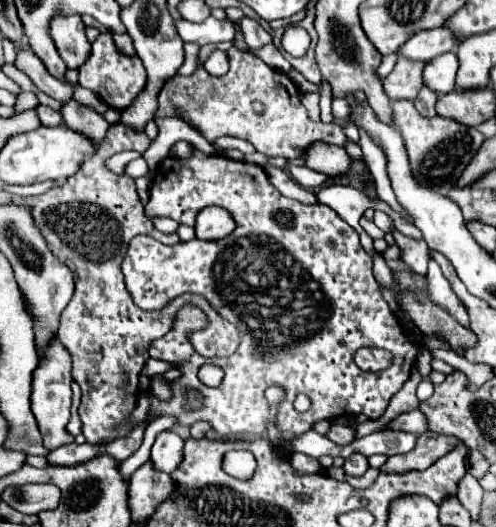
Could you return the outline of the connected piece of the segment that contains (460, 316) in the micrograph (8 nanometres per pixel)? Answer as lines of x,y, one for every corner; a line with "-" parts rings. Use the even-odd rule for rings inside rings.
431,259
429,261
429,273
427,273
427,279
429,279
429,299
433,299
433,303
437,303
439,307
443,307
453,319
457,319
457,323
461,323
463,327
469,329
469,315
467,315
467,309
463,309
461,301
457,299
457,295
453,293
449,281
443,277
439,265

